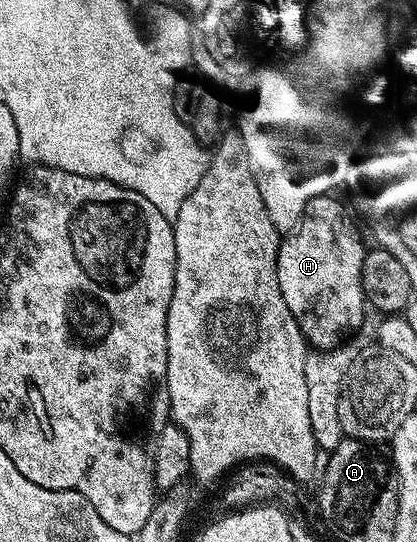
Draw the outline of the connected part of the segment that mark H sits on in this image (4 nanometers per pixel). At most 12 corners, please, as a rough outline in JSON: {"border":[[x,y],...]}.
{"border":[[331,194],[279,243],[281,296],[316,351],[362,324],[365,245]]}

